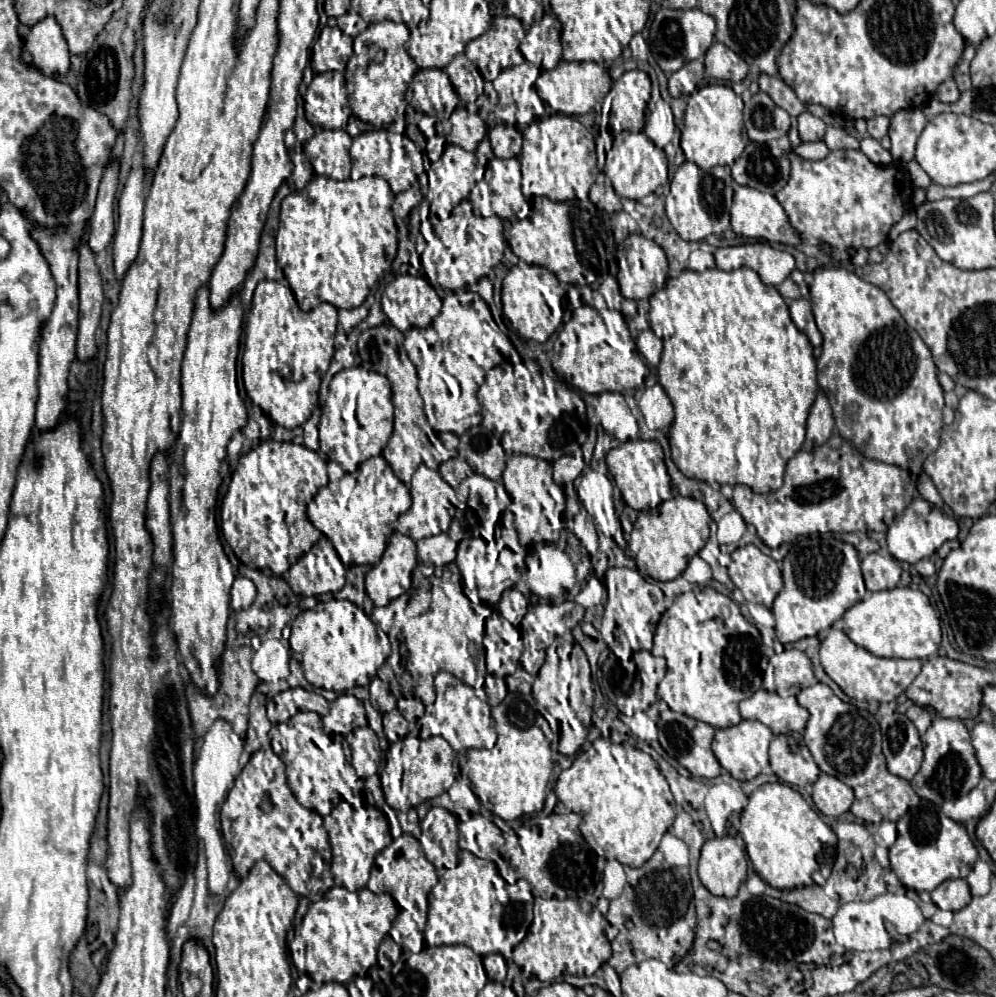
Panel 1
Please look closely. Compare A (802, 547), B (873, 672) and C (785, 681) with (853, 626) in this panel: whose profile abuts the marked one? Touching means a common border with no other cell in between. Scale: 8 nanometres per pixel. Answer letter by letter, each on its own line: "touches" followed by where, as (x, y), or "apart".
A: touches (850, 607)
B: touches (873, 653)
C: apart

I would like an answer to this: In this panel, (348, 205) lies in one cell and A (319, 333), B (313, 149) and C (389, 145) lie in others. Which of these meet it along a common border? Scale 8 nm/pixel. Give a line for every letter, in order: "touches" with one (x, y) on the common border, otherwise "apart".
A: touches (298, 304)
B: touches (332, 177)
C: touches (379, 177)

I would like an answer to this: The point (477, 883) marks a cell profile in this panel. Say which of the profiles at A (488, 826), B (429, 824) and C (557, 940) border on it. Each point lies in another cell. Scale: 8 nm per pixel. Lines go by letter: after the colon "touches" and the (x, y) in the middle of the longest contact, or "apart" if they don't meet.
A: touches (478, 857)
B: touches (448, 867)
C: touches (532, 908)

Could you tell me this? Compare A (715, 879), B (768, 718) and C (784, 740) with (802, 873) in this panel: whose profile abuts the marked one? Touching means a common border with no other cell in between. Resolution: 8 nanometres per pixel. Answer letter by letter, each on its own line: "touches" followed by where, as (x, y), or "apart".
A: touches (744, 847)
B: apart
C: touches (793, 786)

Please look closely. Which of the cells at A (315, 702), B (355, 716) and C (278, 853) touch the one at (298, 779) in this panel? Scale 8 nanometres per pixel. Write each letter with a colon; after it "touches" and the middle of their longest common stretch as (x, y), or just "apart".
A: touches (304, 709)
B: touches (330, 733)
C: touches (291, 789)

